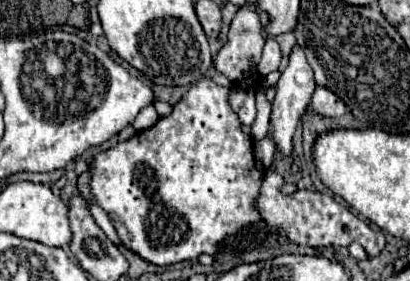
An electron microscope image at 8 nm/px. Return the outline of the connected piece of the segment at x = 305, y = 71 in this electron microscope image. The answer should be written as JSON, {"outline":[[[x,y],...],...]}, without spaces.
{"outline":[[[295,45],[291,49],[291,55],[289,55],[289,65],[287,69],[281,73],[281,79],[277,83],[277,91],[275,91],[275,99],[273,99],[273,111],[271,111],[271,127],[269,127],[269,135],[275,139],[277,143],[277,151],[281,155],[289,155],[293,151],[293,133],[295,133],[295,127],[299,125],[309,101],[311,101],[311,95],[315,91],[315,79],[313,79],[313,69],[309,67],[307,59],[305,59],[305,53],[299,45]]]}

